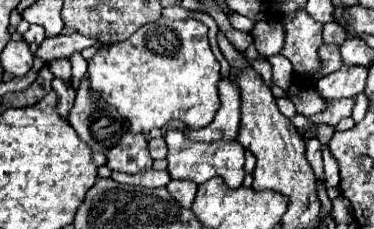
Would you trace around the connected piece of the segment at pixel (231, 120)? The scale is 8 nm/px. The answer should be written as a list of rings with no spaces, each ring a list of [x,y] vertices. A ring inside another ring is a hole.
[[[221,79],[219,81],[219,99],[221,107],[215,115],[215,119],[197,131],[185,131],[189,139],[195,141],[233,141],[237,139],[237,129],[239,129],[239,119],[241,119],[241,97],[237,93],[237,87],[233,85],[233,79]]]

